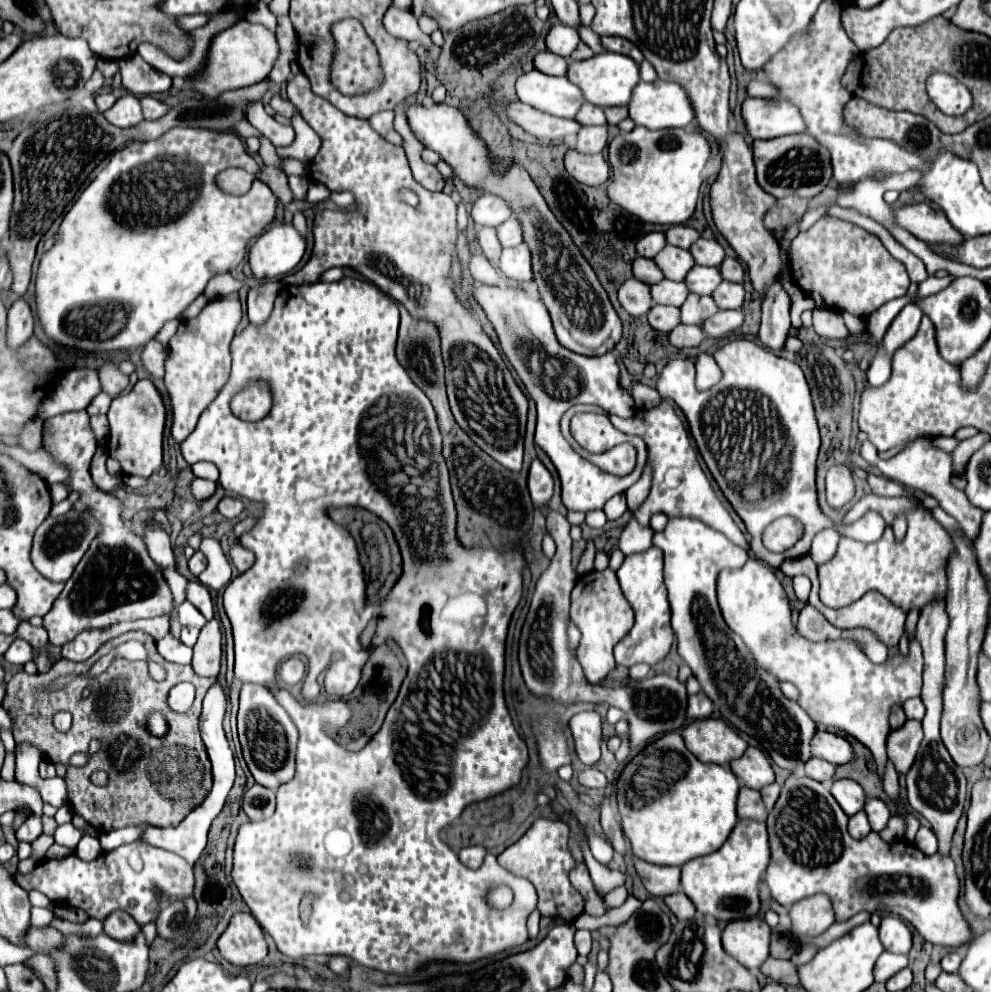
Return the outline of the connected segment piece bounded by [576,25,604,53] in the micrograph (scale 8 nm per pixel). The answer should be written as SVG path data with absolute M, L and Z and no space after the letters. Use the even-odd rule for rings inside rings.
M578 25L578 27L576 27L576 31L578 31L580 39L582 39L588 47L592 47L592 49L594 49L594 53L602 53L602 51L604 51L604 49L602 49L602 45L600 45L600 37L598 37L590 27Z

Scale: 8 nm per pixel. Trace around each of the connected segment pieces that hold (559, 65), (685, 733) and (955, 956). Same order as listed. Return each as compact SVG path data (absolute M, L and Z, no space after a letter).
M550 51L538 53L534 59L534 65L538 71L542 71L546 75L566 75L568 73L568 59L554 55Z
M696 719L690 725L682 729L682 737L686 741L686 747L702 761L702 763L716 763L716 765L728 765L732 759L738 759L748 743L722 719Z
M948 953L942 959L942 971L946 971L946 973L958 973L960 963L962 963L962 955L960 953Z

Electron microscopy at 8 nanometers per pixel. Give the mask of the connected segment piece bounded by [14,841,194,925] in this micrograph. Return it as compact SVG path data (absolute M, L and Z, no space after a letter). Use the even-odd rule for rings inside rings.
M134 841L120 845L110 853L98 855L94 861L82 861L76 855L62 859L44 859L28 875L14 875L20 887L26 891L38 889L52 903L80 907L94 919L104 919L116 909L128 911L138 925L146 925L174 901L182 901L192 895L194 875L192 867L178 855L152 847L146 841ZM140 859L140 861L138 861Z

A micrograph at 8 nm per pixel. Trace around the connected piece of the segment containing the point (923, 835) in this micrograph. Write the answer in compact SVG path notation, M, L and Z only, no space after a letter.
M920 827L920 829L918 829L914 843L916 843L916 847L918 847L922 853L926 853L926 855L934 855L936 849L938 849L936 835L934 835L928 827Z

